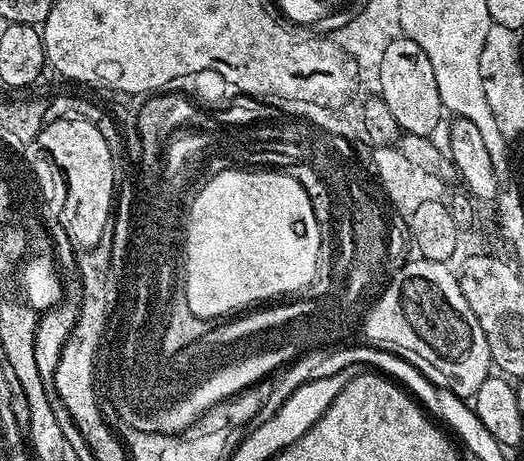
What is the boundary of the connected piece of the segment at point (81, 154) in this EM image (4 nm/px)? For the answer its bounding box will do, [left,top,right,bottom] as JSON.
[36,118,116,250]

